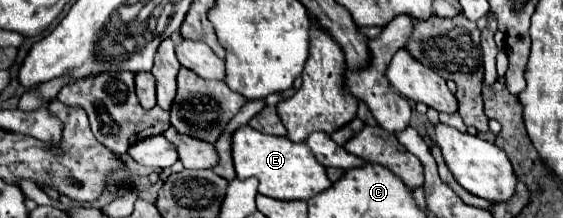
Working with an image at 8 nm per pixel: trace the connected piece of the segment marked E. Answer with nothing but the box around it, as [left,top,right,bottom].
[233,125,333,201]

